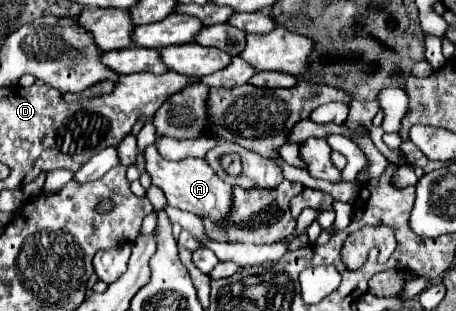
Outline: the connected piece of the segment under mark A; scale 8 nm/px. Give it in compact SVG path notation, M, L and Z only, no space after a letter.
M152 144L144 150L144 162L146 162L146 172L152 178L152 184L158 186L166 194L170 206L192 212L200 218L208 216L208 218L214 218L214 220L222 220L230 212L230 188L232 186L222 182L204 158L166 160L158 154L156 146Z

